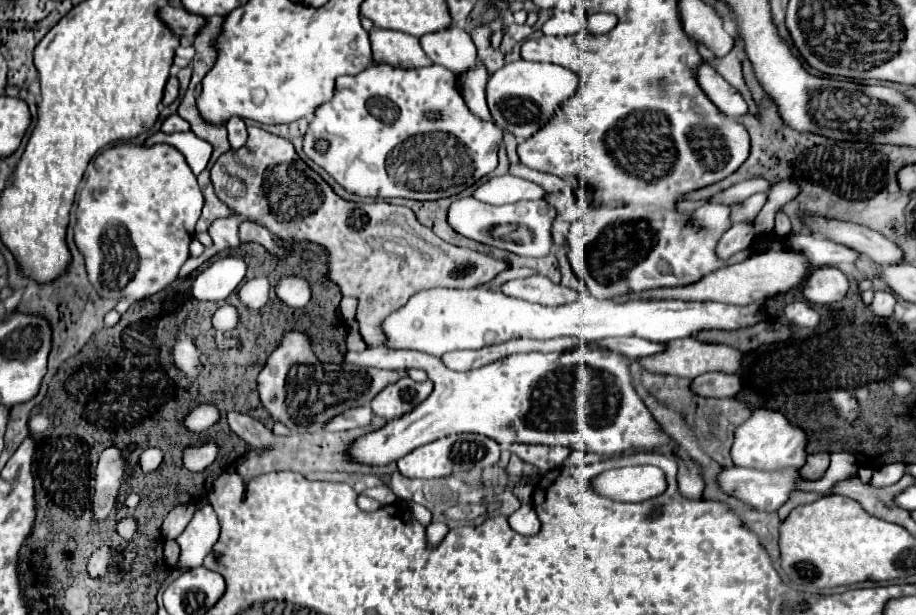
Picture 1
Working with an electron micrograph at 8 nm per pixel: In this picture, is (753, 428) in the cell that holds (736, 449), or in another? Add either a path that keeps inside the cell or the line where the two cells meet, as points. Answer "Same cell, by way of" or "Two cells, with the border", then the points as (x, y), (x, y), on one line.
Same cell, by way of (745, 437)

